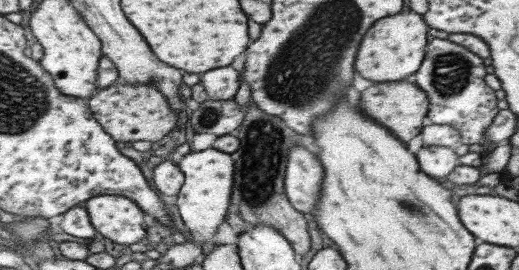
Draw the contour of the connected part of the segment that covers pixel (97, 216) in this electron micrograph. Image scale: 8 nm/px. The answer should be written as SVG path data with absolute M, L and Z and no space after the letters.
M97 195L85 207L99 233L116 243L134 245L150 231L144 219L145 211L128 196Z

